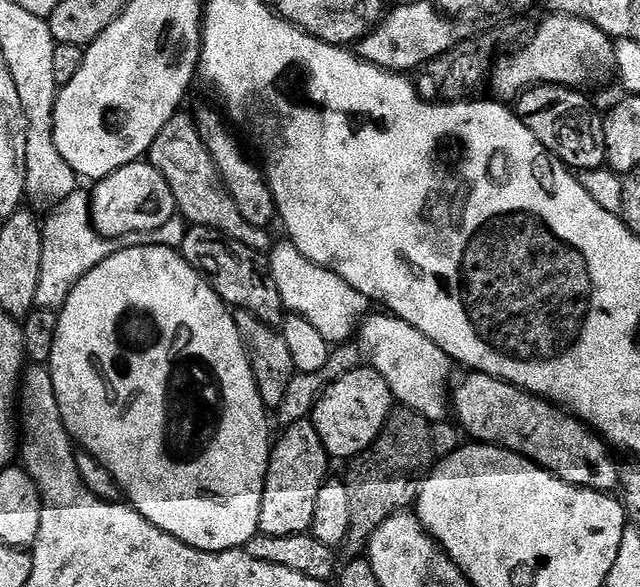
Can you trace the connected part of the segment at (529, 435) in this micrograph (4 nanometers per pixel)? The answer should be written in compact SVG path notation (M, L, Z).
M468 373L458 383L450 395L450 407L469 440L505 447L575 487L605 493L619 488L620 467L612 460L608 444L563 406L489 375Z

